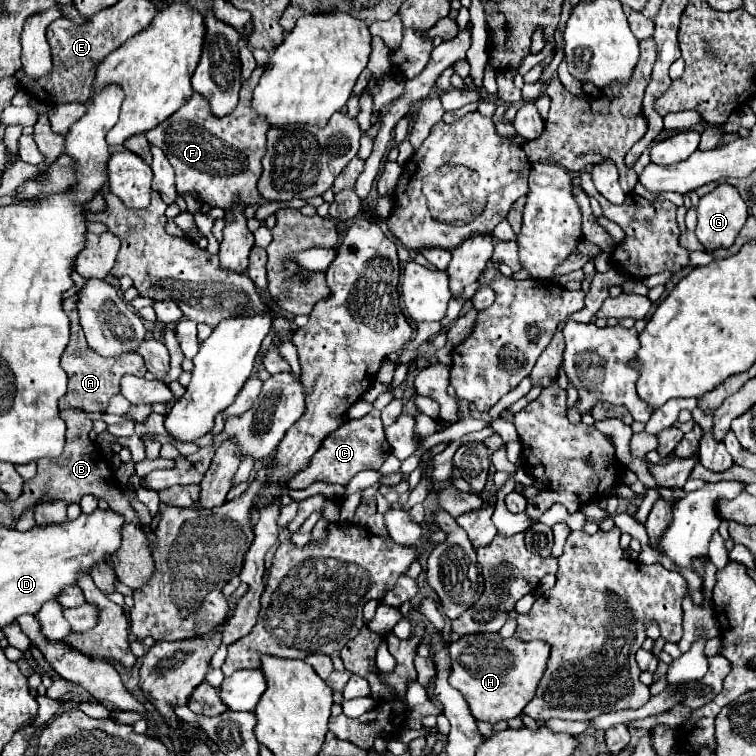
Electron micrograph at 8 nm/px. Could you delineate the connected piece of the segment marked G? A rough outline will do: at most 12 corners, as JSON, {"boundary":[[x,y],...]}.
{"boundary":[[729,183],[701,197],[695,235],[705,249],[731,247],[747,205]]}

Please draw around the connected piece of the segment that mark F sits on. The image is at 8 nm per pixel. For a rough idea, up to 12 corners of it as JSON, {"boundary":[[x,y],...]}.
{"boundary":[[253,89],[215,119],[193,95],[145,133],[173,165],[177,191],[231,207],[259,199],[269,125]]}

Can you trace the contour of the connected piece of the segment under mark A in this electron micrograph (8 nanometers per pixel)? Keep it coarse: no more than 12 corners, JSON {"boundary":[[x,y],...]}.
{"boundary":[[77,293],[65,299],[71,341],[61,407],[105,413],[125,373],[147,369],[135,353],[101,357],[85,341]]}

